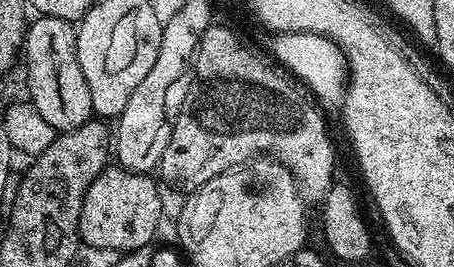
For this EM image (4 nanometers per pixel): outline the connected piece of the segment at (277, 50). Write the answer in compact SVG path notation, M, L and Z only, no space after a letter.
M257 29L254 43L260 47L277 65L287 70L293 77L299 78L312 91L313 97L325 113L325 119L331 125L339 125L342 109L348 90L348 64L340 46L332 39L318 33L282 33Z

